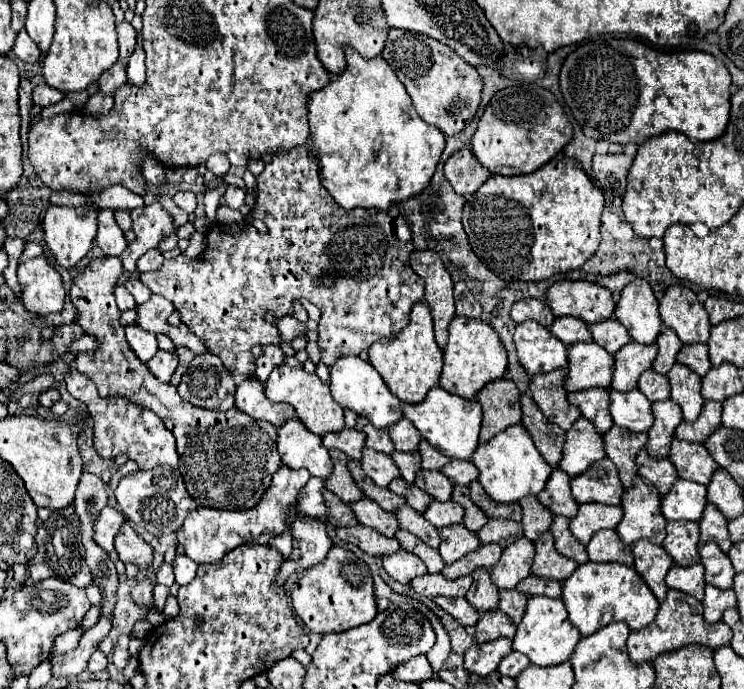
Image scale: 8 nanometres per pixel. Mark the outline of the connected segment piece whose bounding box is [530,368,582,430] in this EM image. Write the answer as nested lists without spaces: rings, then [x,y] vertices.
[[[558,368],[548,374],[536,374],[530,380],[530,390],[534,402],[540,406],[544,416],[558,424],[564,430],[570,430],[580,418],[580,410],[568,402],[568,392],[564,390],[564,382],[568,376],[568,368]]]

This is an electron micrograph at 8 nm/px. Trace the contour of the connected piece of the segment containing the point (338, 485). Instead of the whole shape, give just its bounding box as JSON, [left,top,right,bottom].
[326,450,364,504]

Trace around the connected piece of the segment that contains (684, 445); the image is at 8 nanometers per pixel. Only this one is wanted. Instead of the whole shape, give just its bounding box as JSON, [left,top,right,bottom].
[670,440,716,484]

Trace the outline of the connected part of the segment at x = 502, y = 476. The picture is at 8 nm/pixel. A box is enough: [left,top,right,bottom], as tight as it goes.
[472,424,552,502]

